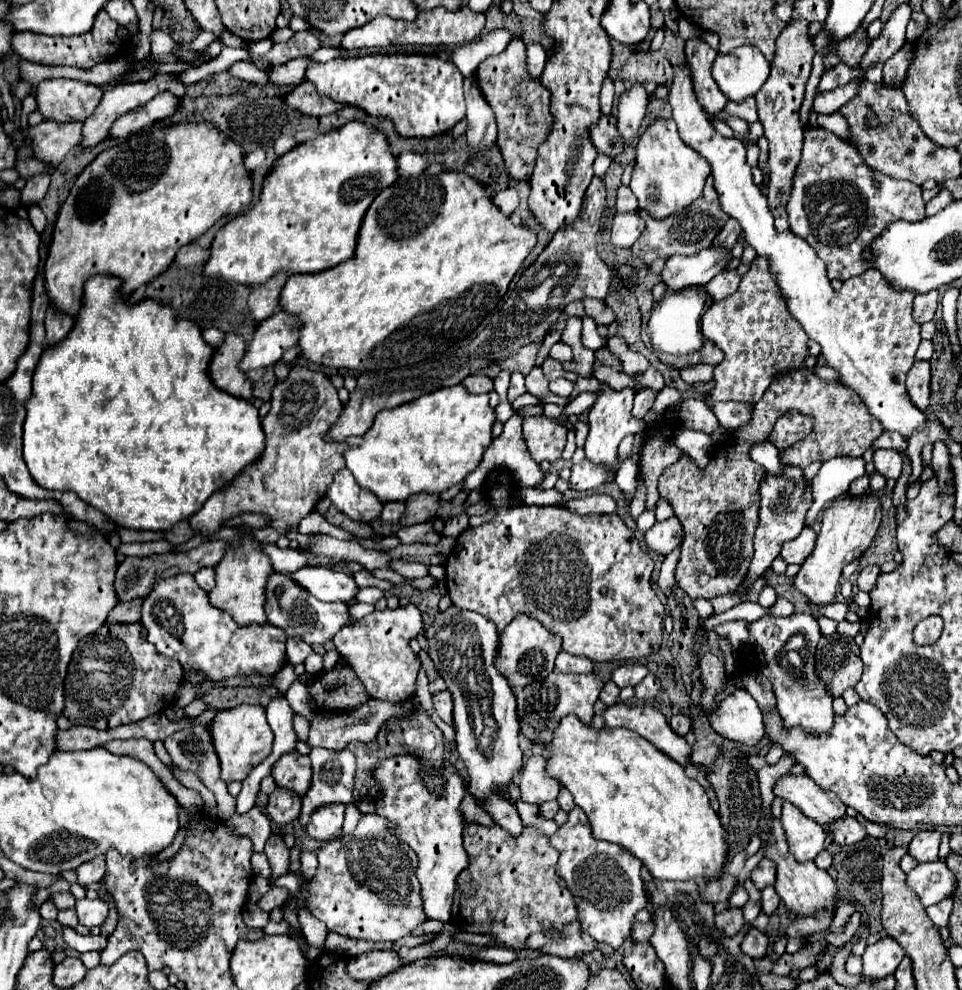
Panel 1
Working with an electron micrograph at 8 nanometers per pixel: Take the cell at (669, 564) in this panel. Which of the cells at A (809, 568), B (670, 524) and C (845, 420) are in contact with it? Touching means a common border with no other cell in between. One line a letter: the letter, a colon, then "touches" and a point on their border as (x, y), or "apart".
A: apart
B: touches (672, 550)
C: touches (676, 567)

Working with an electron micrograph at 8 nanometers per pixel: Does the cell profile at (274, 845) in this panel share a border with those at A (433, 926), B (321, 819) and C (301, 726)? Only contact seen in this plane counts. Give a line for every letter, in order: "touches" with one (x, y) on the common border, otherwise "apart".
A: apart
B: apart
C: apart

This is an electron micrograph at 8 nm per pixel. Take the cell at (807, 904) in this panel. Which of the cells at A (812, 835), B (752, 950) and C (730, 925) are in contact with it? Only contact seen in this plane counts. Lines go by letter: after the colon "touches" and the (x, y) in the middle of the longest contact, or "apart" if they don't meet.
A: touches (787, 846)
B: apart
C: apart

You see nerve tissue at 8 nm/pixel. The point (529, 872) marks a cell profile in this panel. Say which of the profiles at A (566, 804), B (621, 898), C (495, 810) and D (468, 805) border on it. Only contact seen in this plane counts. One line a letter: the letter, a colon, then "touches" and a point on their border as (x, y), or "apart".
A: apart
B: touches (570, 892)
C: touches (510, 832)
D: touches (487, 826)

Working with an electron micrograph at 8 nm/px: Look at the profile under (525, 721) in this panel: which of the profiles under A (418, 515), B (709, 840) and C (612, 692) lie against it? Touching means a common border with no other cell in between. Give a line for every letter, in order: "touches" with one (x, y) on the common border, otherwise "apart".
A: apart
B: touches (560, 723)
C: touches (600, 689)

